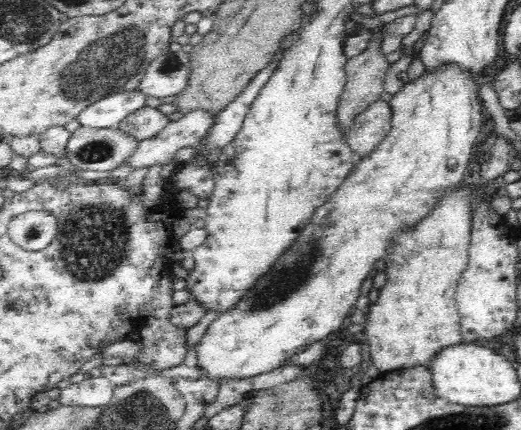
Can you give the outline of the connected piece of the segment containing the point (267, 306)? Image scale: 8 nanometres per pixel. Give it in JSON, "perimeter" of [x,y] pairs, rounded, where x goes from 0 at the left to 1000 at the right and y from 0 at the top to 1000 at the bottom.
{"perimeter":[[[854,144],[829,163],[818,160],[754,221],[752,300],[745,319],[678,388],[635,458],[601,493],[570,556],[463,684],[455,705],[420,726],[399,756],[376,809],[378,851],[399,867],[415,902],[426,881],[518,867],[605,793],[655,767],[666,728],[693,684],[697,651],[733,600],[754,547],[774,526],[804,514],[858,437],[869,440],[877,423],[894,416],[904,349],[935,272],[919,214],[919,193],[900,158]]]}

